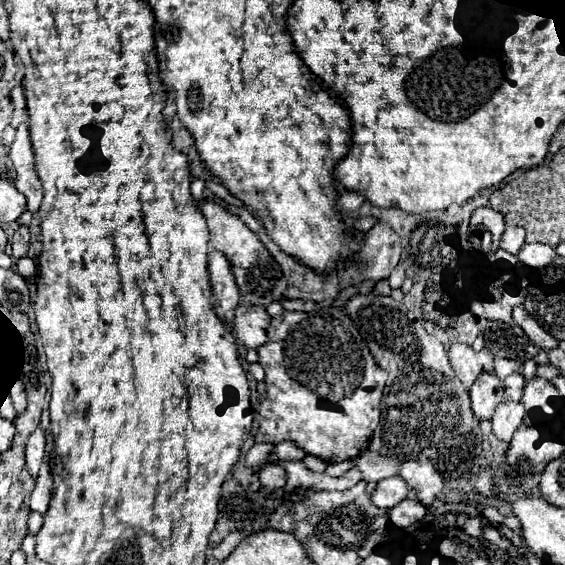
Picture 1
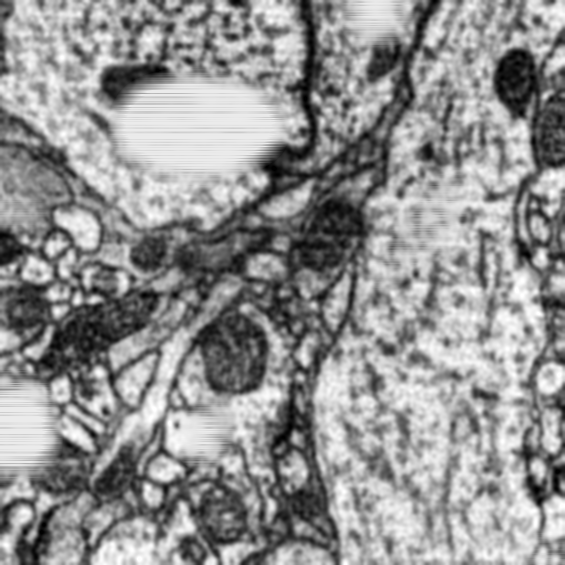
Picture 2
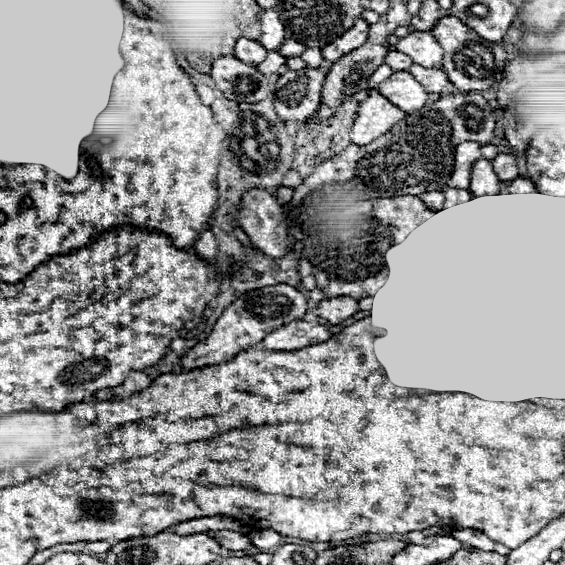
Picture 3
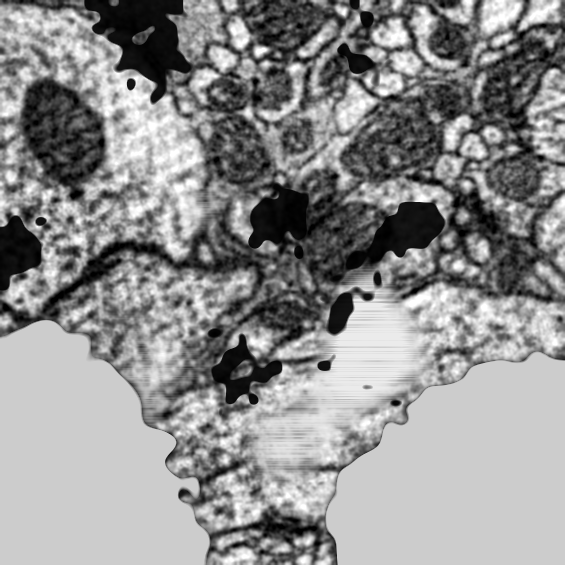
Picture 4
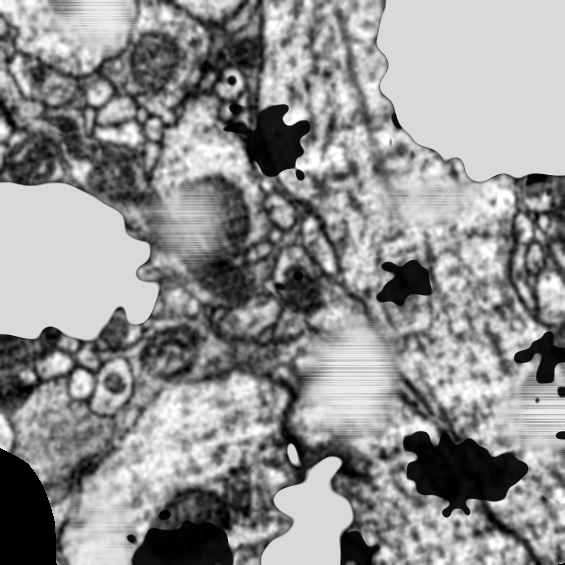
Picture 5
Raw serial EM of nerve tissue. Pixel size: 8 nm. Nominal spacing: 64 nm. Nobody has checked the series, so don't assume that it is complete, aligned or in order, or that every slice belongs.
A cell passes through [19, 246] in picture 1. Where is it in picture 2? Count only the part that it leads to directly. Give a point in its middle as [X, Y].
[539, 228]

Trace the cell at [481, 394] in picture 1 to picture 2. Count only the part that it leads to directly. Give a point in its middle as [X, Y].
[93, 392]

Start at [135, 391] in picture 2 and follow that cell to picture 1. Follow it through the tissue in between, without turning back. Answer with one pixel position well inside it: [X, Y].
[470, 366]

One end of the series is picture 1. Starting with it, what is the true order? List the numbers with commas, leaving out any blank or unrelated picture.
1, 4, 3, 5, 2

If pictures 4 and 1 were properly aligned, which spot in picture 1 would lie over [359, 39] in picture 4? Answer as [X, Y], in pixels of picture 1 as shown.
[529, 368]

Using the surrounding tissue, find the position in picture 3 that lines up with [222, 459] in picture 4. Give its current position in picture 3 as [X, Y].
[196, 445]

